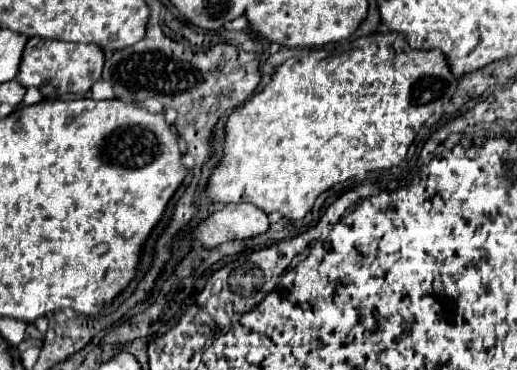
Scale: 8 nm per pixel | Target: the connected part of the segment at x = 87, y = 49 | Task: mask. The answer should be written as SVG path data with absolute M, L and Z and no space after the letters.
M31 38L25 46L21 68L19 68L19 82L29 88L35 86L39 90L51 90L53 94L69 94L69 96L85 96L87 90L101 78L103 70L103 50L97 44L75 44L75 42L61 42L61 40L43 40Z

